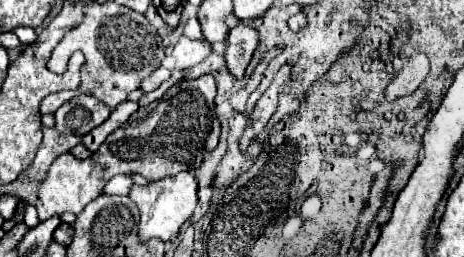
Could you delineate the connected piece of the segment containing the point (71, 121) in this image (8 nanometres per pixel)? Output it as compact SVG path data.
M82 94L62 104L60 110L56 110L56 130L66 136L84 136L96 126L100 126L110 116L110 112L112 110L102 100Z

